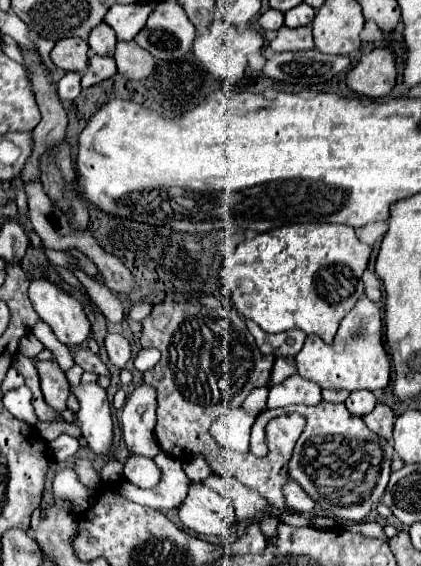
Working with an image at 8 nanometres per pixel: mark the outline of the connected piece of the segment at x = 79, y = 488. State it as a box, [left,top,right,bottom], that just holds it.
[53,467,96,509]

